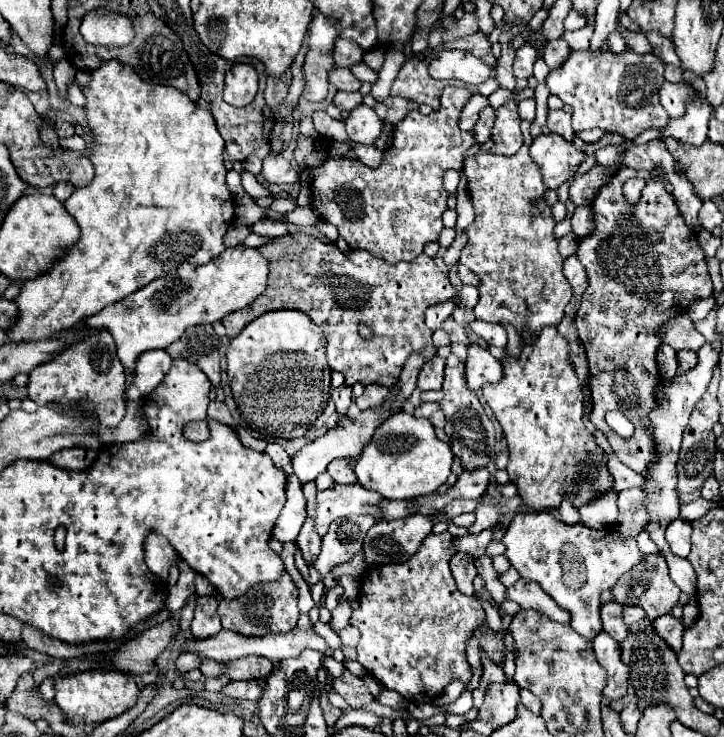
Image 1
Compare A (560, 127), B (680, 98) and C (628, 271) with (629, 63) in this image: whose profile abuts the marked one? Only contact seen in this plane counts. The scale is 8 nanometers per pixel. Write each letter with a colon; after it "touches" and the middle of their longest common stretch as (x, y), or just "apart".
A: touches (571, 123)
B: touches (660, 101)
C: apart

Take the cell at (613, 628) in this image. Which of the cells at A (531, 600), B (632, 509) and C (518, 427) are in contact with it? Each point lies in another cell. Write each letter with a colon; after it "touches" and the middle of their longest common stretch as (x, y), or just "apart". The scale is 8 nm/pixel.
A: apart
B: apart
C: apart

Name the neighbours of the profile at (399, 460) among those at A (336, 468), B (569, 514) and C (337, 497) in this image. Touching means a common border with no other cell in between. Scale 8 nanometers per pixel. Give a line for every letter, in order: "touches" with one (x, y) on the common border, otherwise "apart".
A: touches (355, 474)
B: apart
C: touches (370, 490)

